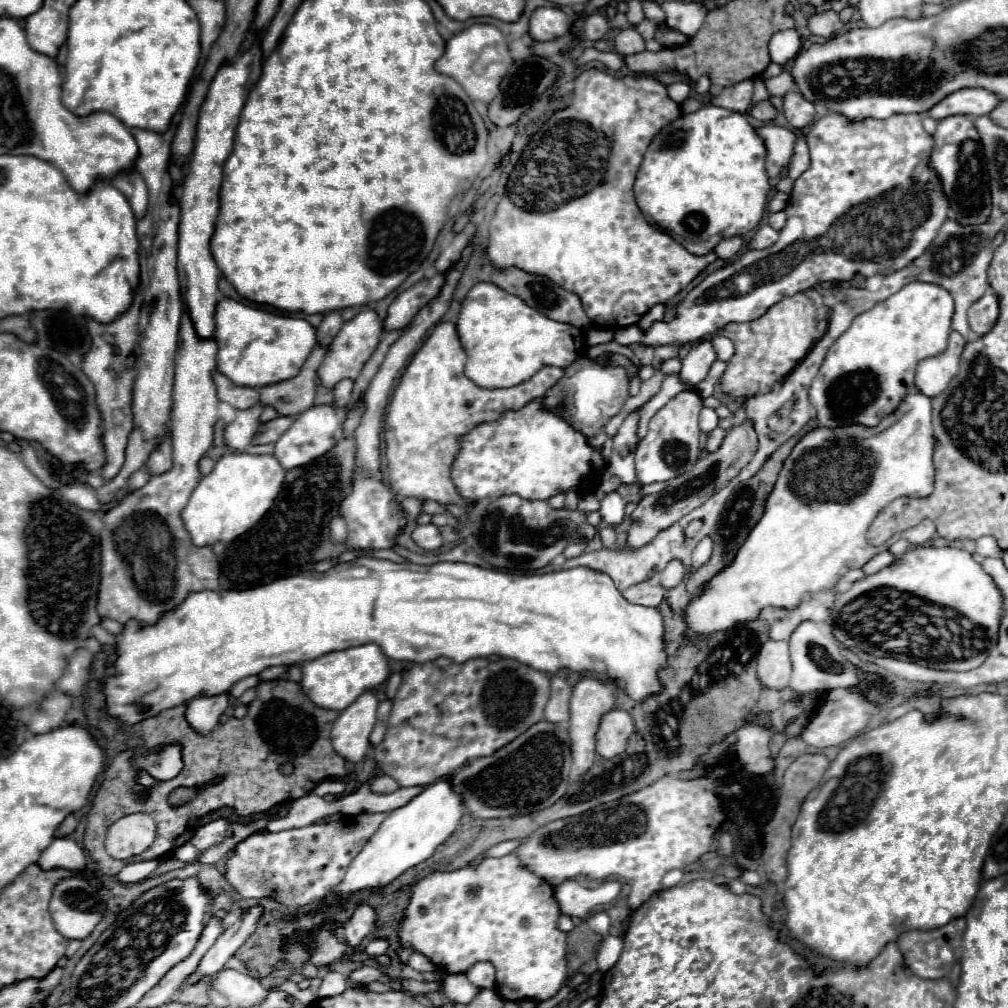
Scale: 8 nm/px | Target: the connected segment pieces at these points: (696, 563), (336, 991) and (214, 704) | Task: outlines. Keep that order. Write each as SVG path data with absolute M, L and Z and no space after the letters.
M706 537L706 539L702 539L702 541L698 543L698 547L694 549L690 569L692 569L692 571L700 569L700 567L710 559L710 555L712 555L712 539L710 539L710 537Z
M330 971L324 979L322 979L322 987L320 987L320 997L332 997L332 995L340 995L348 989L346 977L338 977L338 973Z
M224 693L224 695L198 695L196 699L188 701L186 719L200 735L206 735L218 725L220 715L228 707L228 701L230 701L228 693Z

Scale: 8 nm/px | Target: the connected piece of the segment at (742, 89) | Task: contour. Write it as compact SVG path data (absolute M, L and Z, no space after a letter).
M750 79L730 85L724 91L720 91L720 95L710 97L712 105L726 107L726 109L732 109L738 113L746 113L750 107L750 101L752 101L752 81Z

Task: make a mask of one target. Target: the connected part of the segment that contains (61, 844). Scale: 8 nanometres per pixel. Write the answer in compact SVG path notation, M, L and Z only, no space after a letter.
M70 837L54 839L54 841L48 845L48 849L42 853L38 865L44 867L44 871L50 871L50 869L68 869L68 871L72 871L72 873L86 875L86 881L92 883L92 887L96 887L96 891L102 889L100 879L98 879L98 877L94 875L94 871L88 867L84 849L82 849L74 839L70 839Z

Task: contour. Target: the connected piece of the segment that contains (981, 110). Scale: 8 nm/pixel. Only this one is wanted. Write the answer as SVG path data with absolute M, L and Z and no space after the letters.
M960 89L946 99L942 99L936 107L928 111L934 119L944 119L950 115L968 115L968 117L982 117L988 115L1002 99L986 89Z

